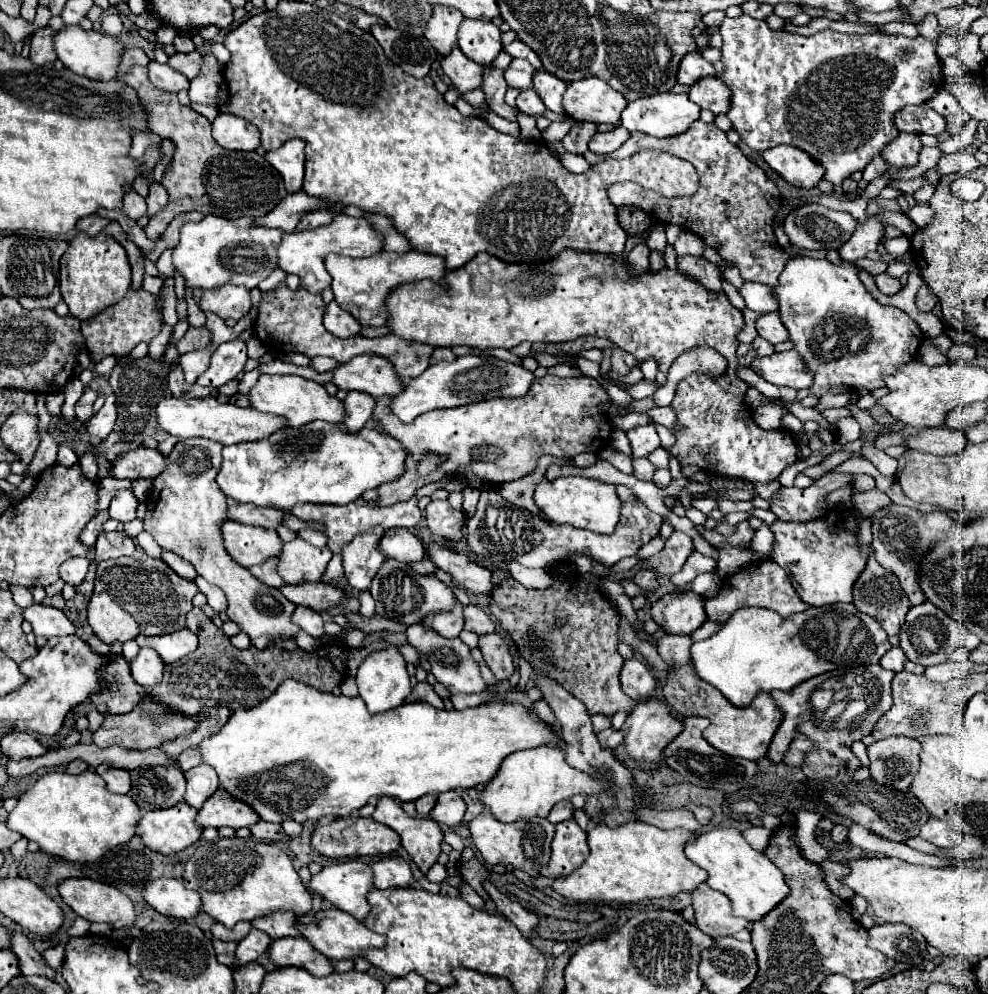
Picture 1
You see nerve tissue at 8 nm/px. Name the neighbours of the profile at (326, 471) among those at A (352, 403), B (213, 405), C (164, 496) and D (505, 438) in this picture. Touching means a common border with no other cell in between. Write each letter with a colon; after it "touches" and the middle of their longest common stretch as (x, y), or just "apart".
A: touches (355, 431)
B: touches (256, 440)
C: touches (218, 472)
D: touches (403, 446)

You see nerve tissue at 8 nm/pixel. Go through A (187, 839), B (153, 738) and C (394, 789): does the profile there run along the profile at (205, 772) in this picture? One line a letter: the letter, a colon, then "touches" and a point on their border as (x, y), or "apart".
A: touches (190, 804)
B: apart
C: touches (214, 771)

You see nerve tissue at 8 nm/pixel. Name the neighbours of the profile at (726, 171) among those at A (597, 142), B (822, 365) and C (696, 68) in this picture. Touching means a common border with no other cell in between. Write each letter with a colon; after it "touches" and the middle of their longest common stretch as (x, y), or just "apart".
A: touches (620, 146)
B: touches (781, 272)
C: apart

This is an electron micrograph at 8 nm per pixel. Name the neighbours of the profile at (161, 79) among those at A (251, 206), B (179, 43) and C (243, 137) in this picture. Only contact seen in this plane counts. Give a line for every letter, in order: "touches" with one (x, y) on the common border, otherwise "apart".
A: touches (155, 85)
B: apart
C: apart

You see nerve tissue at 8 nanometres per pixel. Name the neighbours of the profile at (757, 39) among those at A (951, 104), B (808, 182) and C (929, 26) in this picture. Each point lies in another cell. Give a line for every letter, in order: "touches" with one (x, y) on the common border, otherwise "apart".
A: touches (935, 93)
B: touches (801, 150)
C: touches (926, 38)

